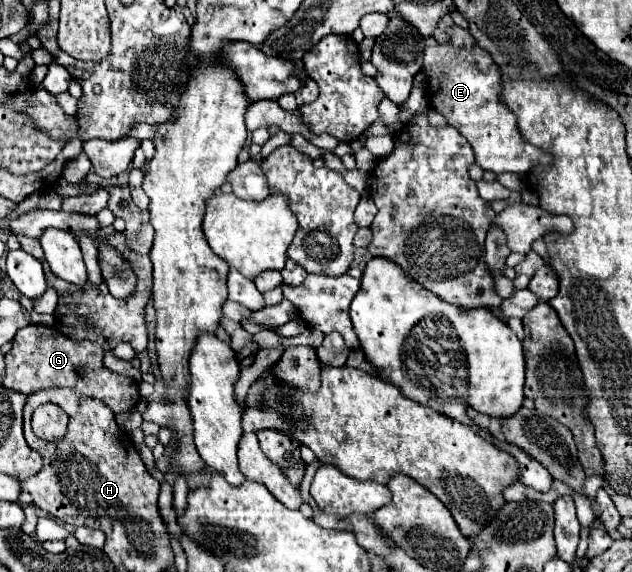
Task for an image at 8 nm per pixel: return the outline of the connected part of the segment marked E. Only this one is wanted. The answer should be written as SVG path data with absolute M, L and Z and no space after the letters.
M451 26L447 34L449 42L425 48L422 69L425 71L428 87L435 89L433 108L445 116L447 124L455 126L467 138L475 152L475 162L483 170L491 170L495 174L525 174L531 166L549 162L545 158L549 154L521 138L515 116L499 100L501 80L499 68L495 66L493 58L479 48L475 38L467 30Z

